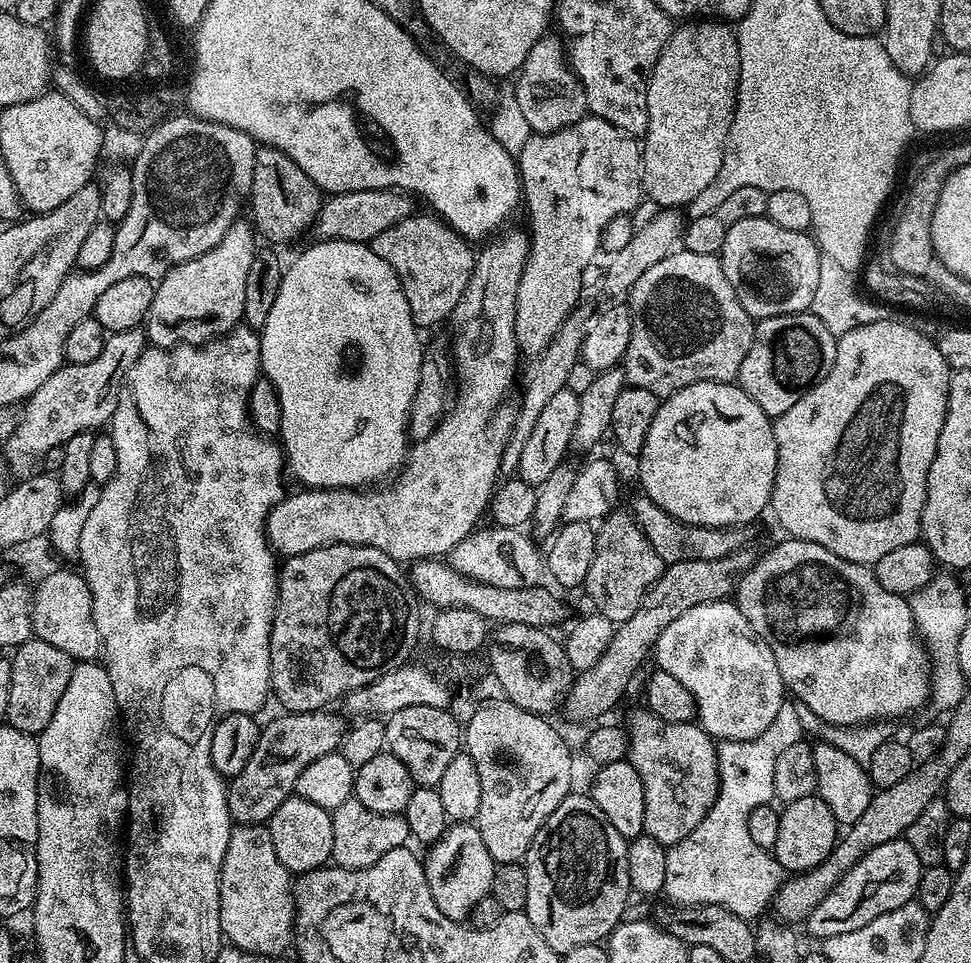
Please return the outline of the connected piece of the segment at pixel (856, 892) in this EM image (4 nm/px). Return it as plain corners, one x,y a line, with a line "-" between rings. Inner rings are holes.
907,839
882,842
882,846
874,846
854,865
840,883
810,913
806,921
808,932
817,938
834,934
850,934
850,930
858,930
866,926
866,922
874,922
882,914
890,914
890,910
898,910
902,906
913,903
922,865
918,854
910,850

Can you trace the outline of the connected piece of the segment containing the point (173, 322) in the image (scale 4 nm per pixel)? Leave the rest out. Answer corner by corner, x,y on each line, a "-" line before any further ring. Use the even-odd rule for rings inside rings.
241,218
226,230
220,242
206,254
190,258
171,268
155,285
156,293
150,302
146,321
146,340
154,348
179,348
181,344
206,344
210,340
227,336
243,321
246,310
246,278
250,278
250,262
258,251
257,233
247,219

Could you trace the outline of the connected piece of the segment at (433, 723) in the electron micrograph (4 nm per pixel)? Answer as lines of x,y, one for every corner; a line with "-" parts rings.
414,705
398,710
387,717
384,726
384,743
387,751
410,770
413,785
421,788
436,788
446,766
462,750
462,724
451,716
447,707

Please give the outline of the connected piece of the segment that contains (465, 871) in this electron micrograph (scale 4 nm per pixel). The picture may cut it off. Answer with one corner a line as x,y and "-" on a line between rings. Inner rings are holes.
452,822
427,849
428,856
423,857
426,886
430,886
434,906
438,906
446,918
467,921
478,902
492,895
498,860
492,857
488,848
491,848
489,841
485,840
483,831
475,823

